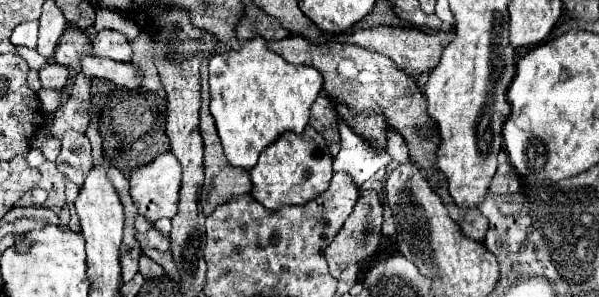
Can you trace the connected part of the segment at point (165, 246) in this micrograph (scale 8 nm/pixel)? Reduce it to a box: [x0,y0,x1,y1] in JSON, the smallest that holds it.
[134,229,170,253]

